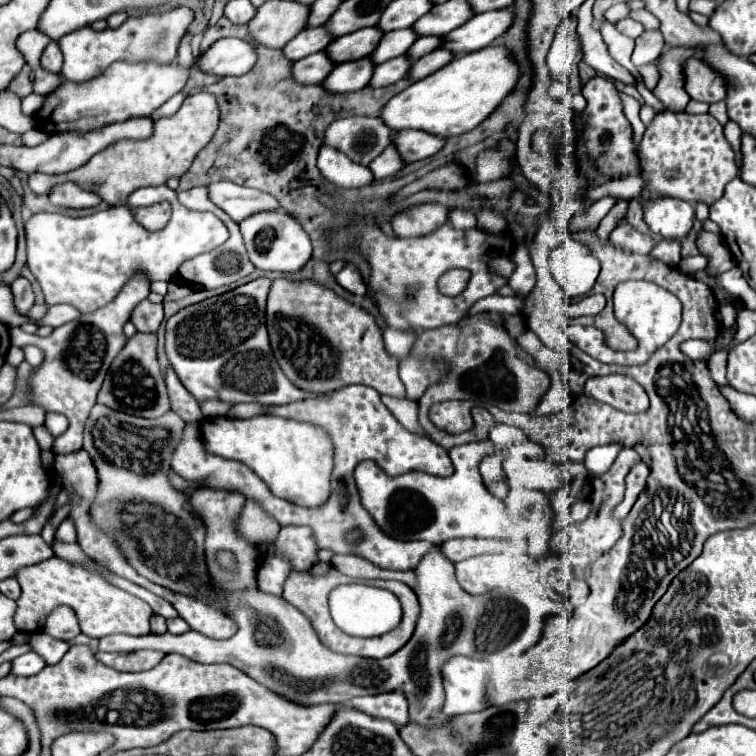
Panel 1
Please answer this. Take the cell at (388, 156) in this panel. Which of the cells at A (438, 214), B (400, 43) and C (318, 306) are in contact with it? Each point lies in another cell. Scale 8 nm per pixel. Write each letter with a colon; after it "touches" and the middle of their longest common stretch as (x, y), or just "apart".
A: apart
B: apart
C: apart

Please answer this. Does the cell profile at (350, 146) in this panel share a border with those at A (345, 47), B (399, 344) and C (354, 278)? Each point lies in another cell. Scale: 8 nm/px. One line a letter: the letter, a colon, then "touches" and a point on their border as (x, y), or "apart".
A: apart
B: apart
C: apart

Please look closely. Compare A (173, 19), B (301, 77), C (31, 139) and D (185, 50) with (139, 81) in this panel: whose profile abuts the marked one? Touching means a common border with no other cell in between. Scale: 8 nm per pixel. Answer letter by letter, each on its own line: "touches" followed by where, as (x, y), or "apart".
A: touches (109, 66)
B: apart
C: touches (42, 130)
D: touches (182, 66)

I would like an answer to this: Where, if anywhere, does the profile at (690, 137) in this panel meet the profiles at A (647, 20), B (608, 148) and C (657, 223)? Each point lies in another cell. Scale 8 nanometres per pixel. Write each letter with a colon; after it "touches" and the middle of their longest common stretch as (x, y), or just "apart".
A: apart
B: touches (639, 159)
C: touches (672, 197)

